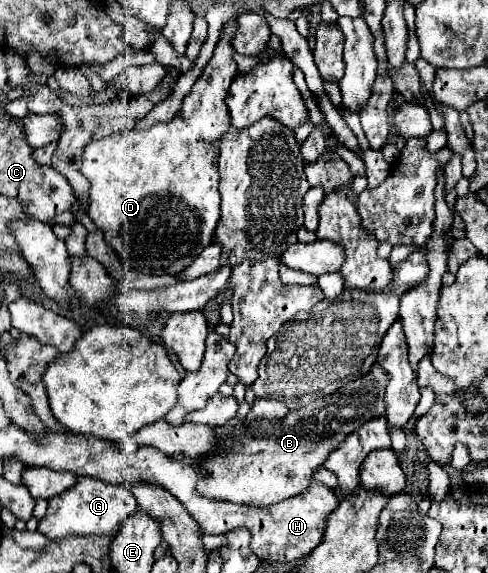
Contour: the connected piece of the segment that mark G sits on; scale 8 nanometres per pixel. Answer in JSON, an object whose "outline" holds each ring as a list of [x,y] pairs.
{"outline":[[[79,477],[73,489],[63,491],[49,499],[45,517],[39,521],[43,535],[53,541],[65,537],[115,537],[121,529],[125,517],[133,511],[133,493],[123,485],[107,485],[105,481],[93,477]]]}

